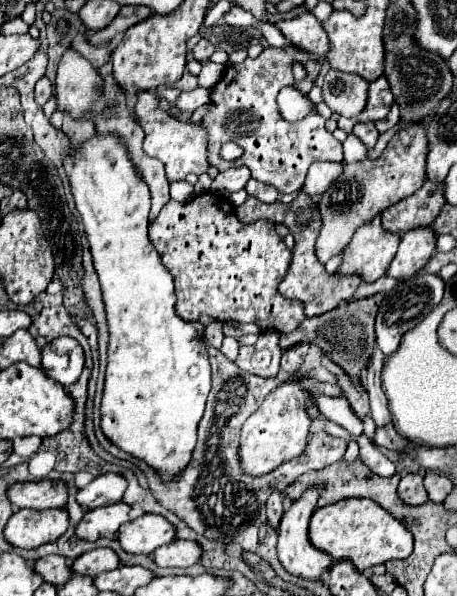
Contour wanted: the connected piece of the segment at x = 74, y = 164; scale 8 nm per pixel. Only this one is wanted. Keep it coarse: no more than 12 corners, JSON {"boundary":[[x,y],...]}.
{"boundary":[[120,139],[66,155],[110,333],[100,429],[172,483],[210,391]]}

